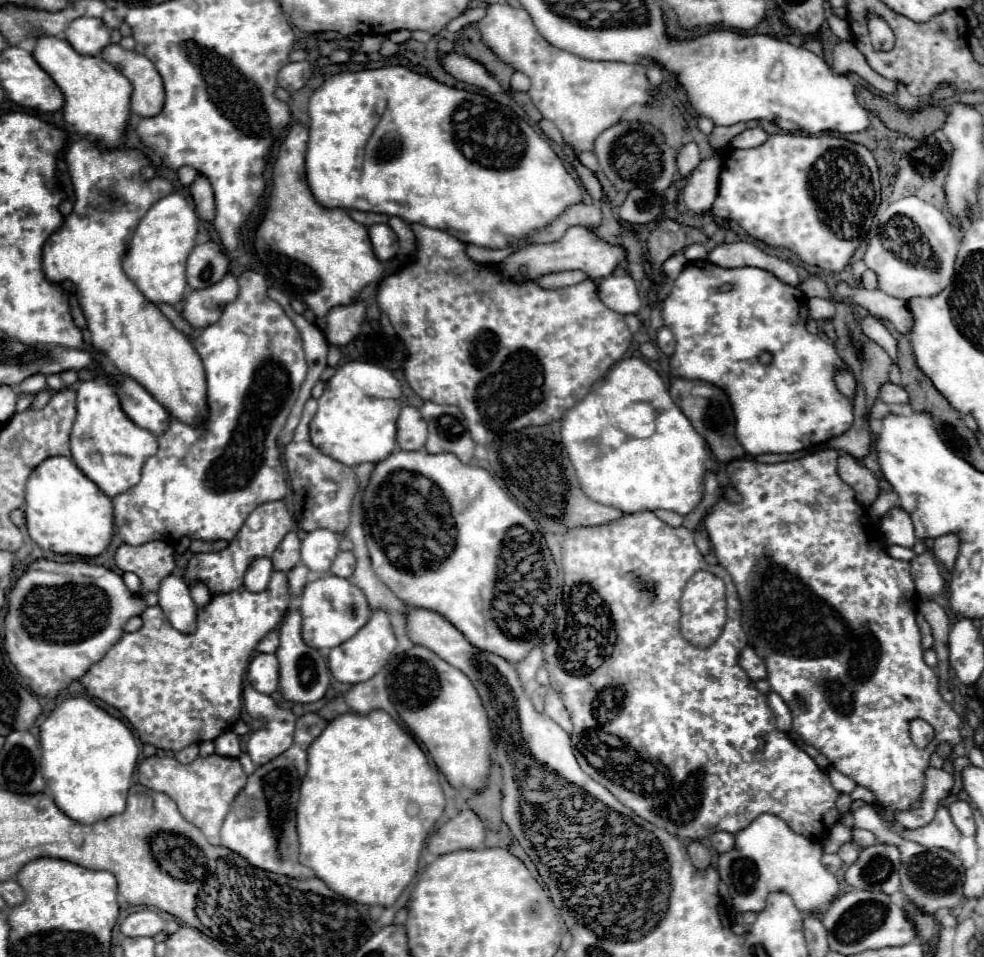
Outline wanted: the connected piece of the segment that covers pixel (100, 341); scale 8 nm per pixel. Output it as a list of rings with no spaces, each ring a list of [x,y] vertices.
[[[83,139],[67,149],[67,163],[75,187],[75,207],[63,227],[49,237],[43,249],[43,269],[51,281],[73,281],[91,331],[95,349],[105,351],[115,367],[141,383],[165,409],[187,425],[201,425],[209,415],[205,401],[205,371],[189,337],[177,331],[165,315],[147,301],[127,279],[121,261],[137,221],[149,205],[173,191],[167,179],[141,181],[141,169],[149,163],[139,151],[103,151]]]

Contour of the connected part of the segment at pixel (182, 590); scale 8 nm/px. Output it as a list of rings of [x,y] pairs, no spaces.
[[[169,575],[165,581],[161,581],[159,591],[159,607],[171,621],[171,625],[181,633],[191,633],[195,629],[195,613],[197,607],[189,595],[189,587],[183,577]]]

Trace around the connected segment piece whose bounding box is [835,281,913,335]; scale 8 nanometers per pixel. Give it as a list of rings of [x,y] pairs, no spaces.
[[[839,281],[835,285],[835,295],[839,301],[847,301],[847,303],[855,303],[865,307],[871,315],[879,317],[879,319],[887,319],[893,323],[893,327],[899,333],[909,333],[909,329],[913,327],[913,317],[907,309],[907,303],[895,297],[885,295],[883,291],[875,289],[869,291],[865,287],[859,285],[849,285],[845,281]]]

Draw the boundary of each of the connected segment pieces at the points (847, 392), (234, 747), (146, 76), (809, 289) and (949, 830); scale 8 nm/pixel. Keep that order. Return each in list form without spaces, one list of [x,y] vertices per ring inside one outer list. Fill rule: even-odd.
[[[841,369],[837,371],[835,375],[835,383],[837,383],[837,389],[845,395],[845,397],[853,397],[855,395],[855,389],[857,389],[857,381],[853,381],[853,373],[849,373],[847,369]]]
[[[227,731],[215,741],[215,753],[221,757],[239,757],[241,755],[239,737],[233,731]]]
[[[115,43],[107,45],[101,57],[131,81],[135,89],[135,97],[131,99],[131,111],[135,115],[155,117],[157,113],[161,113],[165,101],[163,81],[159,71],[147,57],[135,51],[125,51],[121,45]]]
[[[809,275],[805,281],[801,281],[801,283],[799,283],[799,289],[801,289],[807,297],[817,295],[817,297],[829,297],[829,299],[833,299],[833,295],[829,293],[827,285],[825,285],[819,277],[815,277],[815,275]]]
[[[937,809],[935,819],[921,829],[905,829],[895,821],[885,821],[885,819],[883,819],[883,823],[887,829],[893,829],[893,833],[897,833],[899,837],[905,837],[907,841],[915,841],[925,847],[941,847],[951,853],[959,851],[957,845],[959,845],[961,833],[955,827],[955,823],[951,821],[951,815],[947,809]]]

